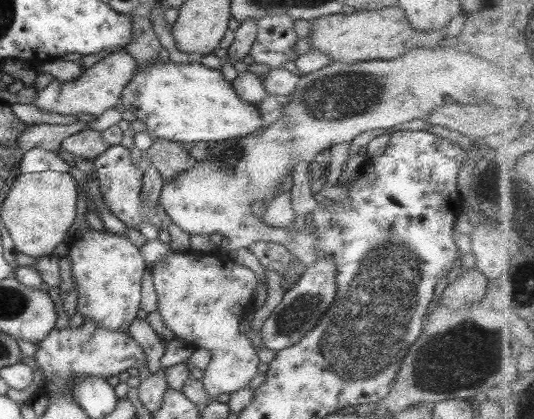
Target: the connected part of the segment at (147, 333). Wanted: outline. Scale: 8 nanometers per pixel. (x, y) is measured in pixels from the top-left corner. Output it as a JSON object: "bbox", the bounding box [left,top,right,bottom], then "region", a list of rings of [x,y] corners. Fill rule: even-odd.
{"bbox":[126,319,166,374],"region":[[[133,319],[126,333],[141,347],[149,374],[163,369],[160,366],[159,359],[164,354],[166,341],[152,331],[146,319]]]}

